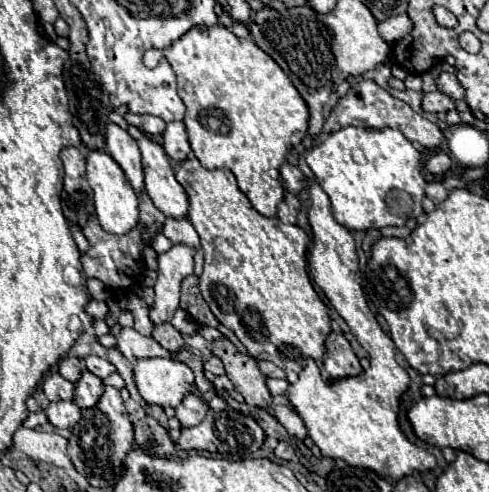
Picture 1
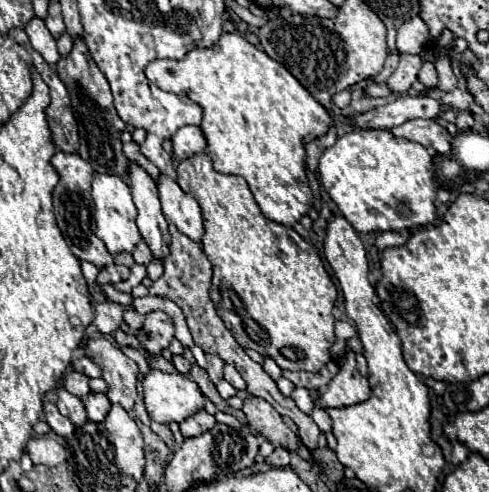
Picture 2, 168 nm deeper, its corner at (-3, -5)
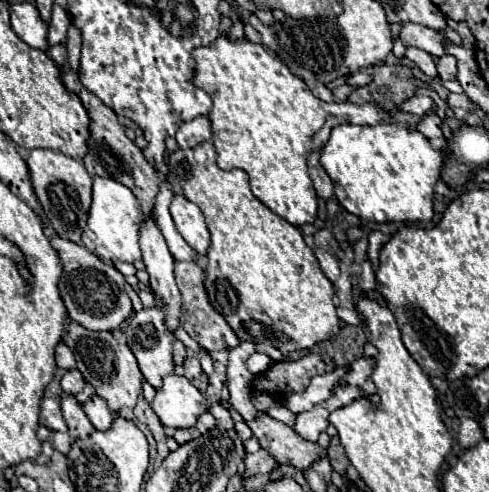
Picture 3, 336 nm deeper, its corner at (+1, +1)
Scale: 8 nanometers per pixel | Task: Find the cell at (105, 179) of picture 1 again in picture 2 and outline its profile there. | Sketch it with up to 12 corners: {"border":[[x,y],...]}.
{"border":[[121,175],[93,177],[95,233],[111,255],[141,241]]}

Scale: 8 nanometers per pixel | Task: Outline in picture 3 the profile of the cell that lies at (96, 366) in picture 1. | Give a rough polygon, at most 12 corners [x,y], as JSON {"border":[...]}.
{"border":[[63,343],[55,347],[55,361],[63,369],[75,369],[75,357]]}

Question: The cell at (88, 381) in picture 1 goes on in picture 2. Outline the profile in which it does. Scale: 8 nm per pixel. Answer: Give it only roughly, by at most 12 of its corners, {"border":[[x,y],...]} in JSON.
{"border":[[89,393],[85,403],[89,421],[101,423],[111,401],[105,393]]}

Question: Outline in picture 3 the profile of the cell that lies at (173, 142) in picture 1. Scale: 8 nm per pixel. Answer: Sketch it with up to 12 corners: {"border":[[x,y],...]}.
{"border":[[199,115],[179,127],[181,149],[211,141],[211,121]]}

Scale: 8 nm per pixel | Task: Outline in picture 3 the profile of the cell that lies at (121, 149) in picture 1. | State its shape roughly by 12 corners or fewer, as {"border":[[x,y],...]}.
{"border":[[155,223],[141,225],[141,253],[165,325],[181,325],[173,257]]}

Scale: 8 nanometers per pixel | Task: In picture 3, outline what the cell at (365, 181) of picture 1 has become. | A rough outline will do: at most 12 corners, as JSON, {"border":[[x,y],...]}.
{"border":[[397,123],[337,125],[321,165],[361,219],[433,217],[443,157]]}

